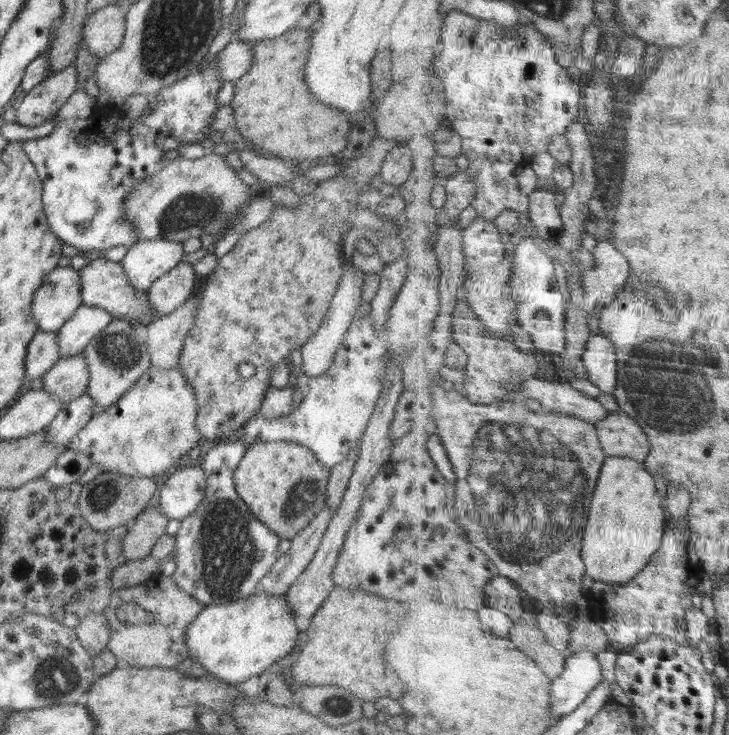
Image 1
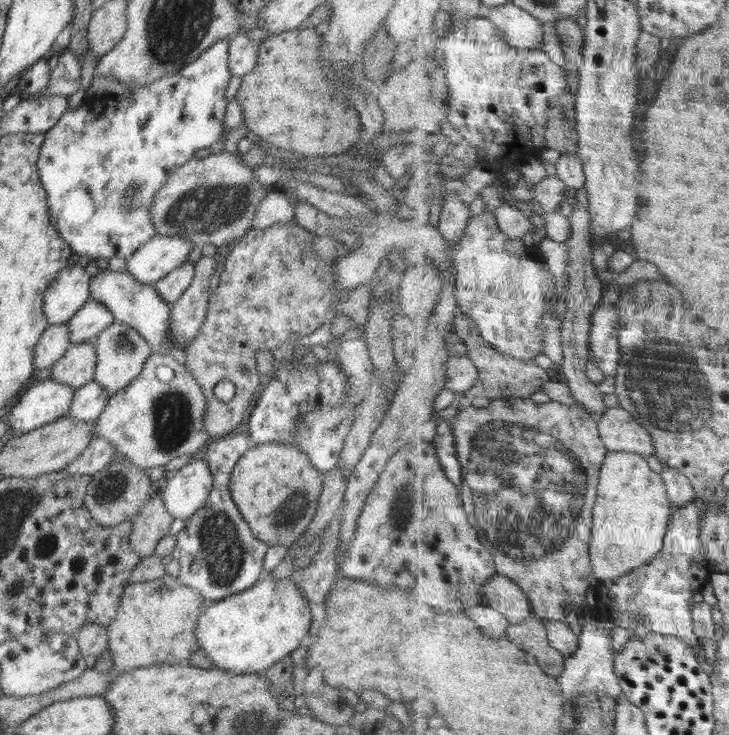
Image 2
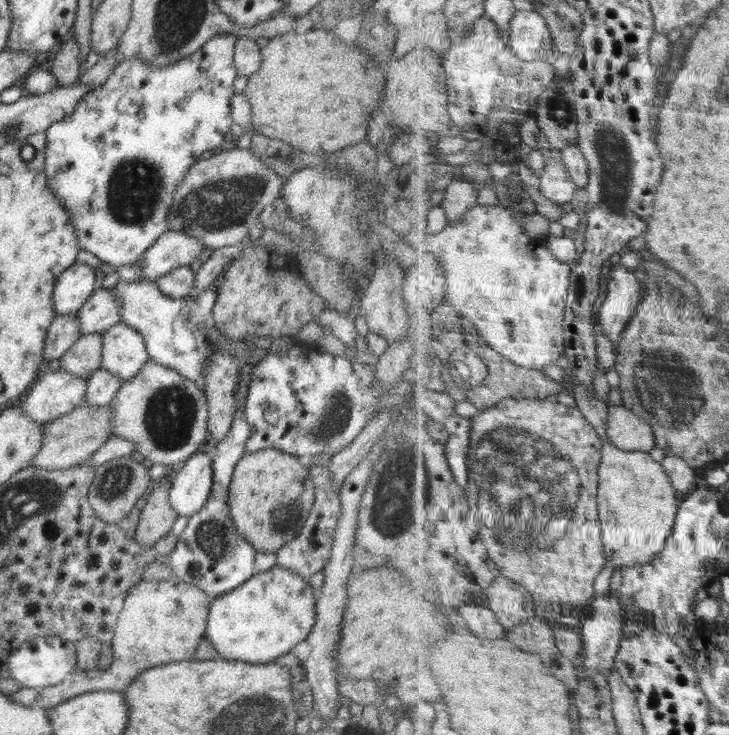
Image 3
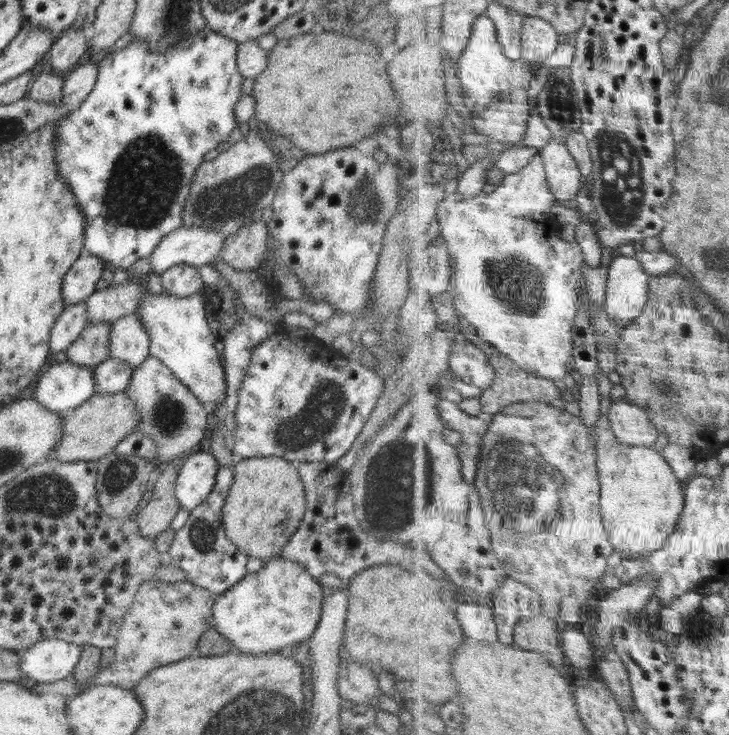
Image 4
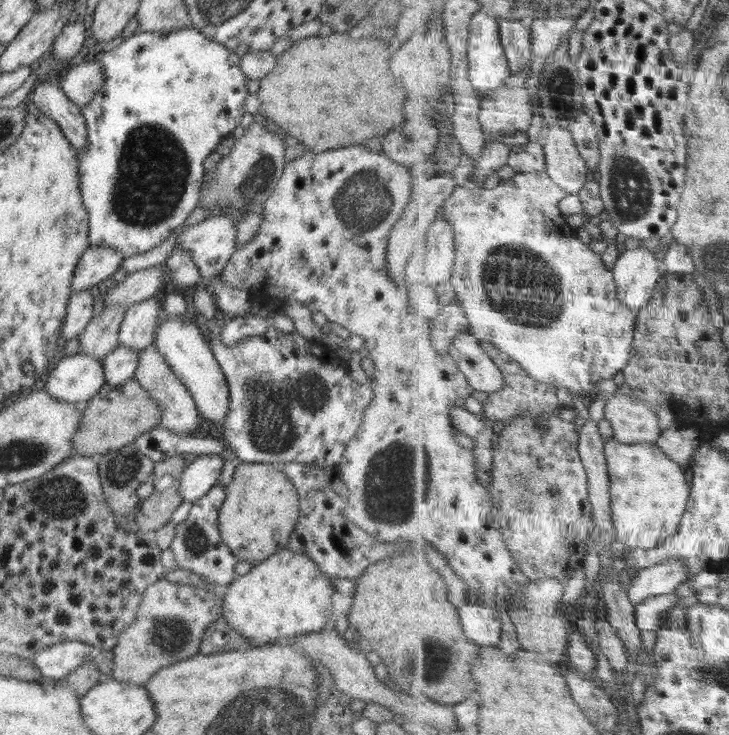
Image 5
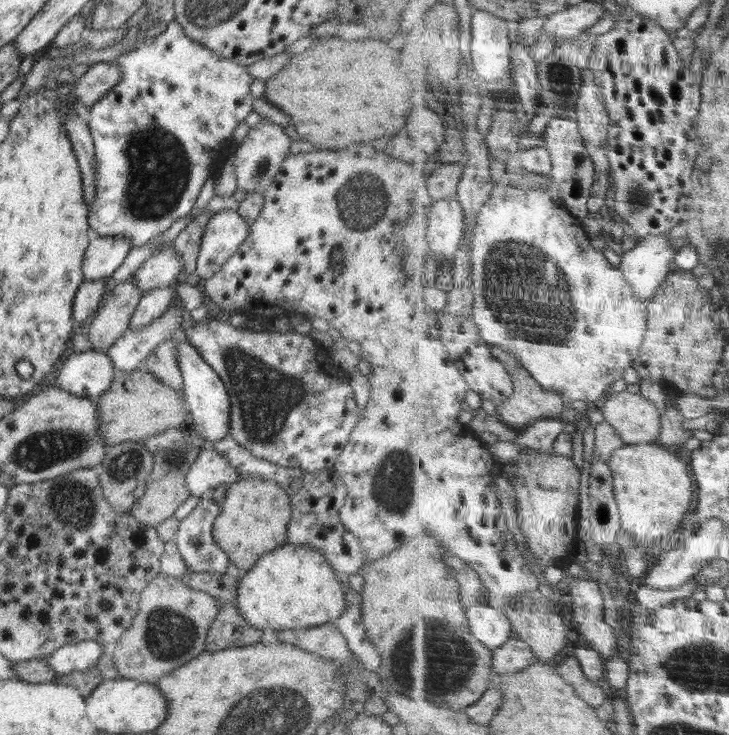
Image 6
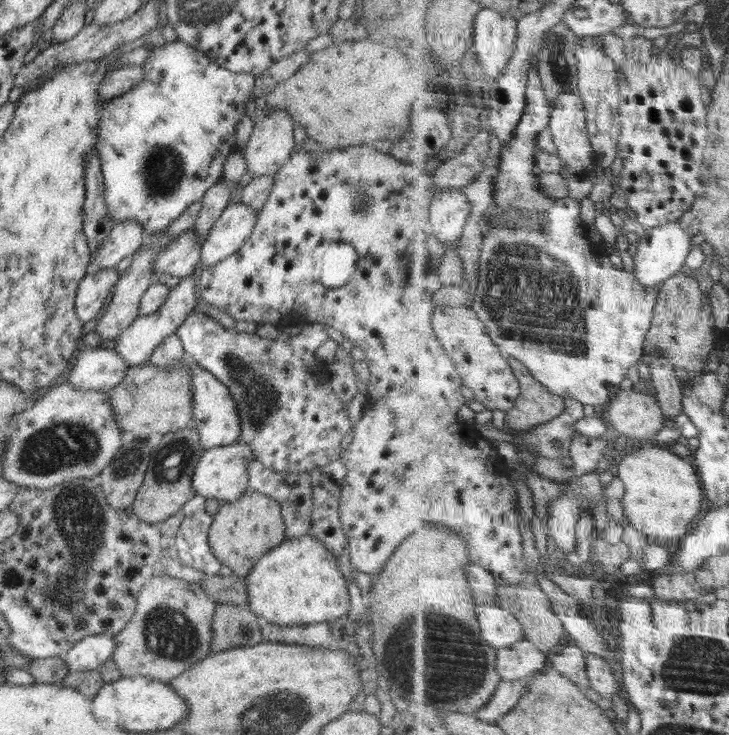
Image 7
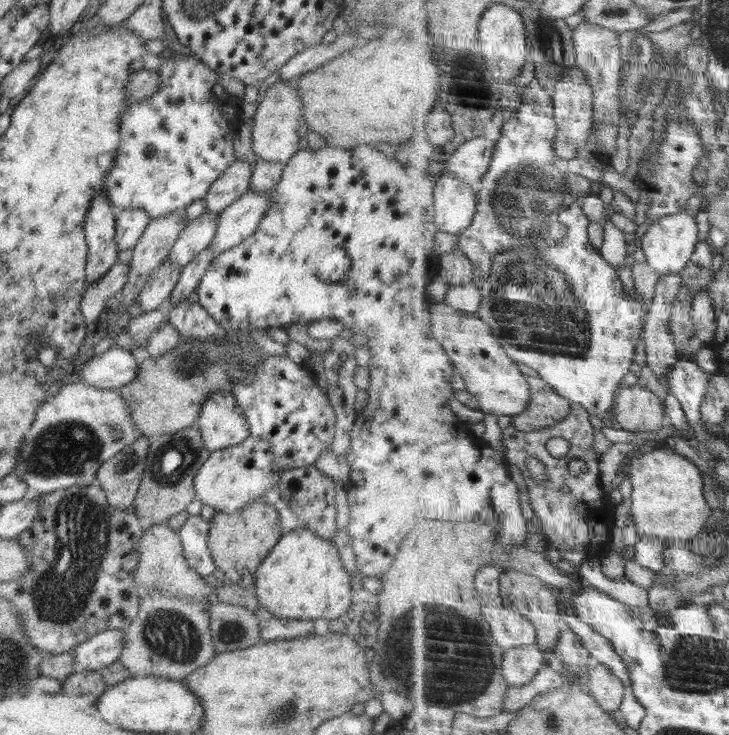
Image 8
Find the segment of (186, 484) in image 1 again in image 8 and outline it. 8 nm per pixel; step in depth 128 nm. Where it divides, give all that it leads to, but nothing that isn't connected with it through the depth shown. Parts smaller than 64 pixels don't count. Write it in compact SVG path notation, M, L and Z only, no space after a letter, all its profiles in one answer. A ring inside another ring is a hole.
M251 435L240 444L211 451L194 476L194 492L202 504L232 514L252 501L262 500L264 491L276 487L279 474L271 466L272 457L274 452L267 441Z

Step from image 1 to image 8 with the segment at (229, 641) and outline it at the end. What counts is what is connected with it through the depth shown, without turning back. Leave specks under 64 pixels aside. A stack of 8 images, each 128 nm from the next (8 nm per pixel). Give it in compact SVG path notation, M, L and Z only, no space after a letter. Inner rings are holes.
M298 528L284 533L278 540L278 544L258 566L253 588L258 596L258 602L262 604L263 614L276 618L311 621L326 618L330 621L351 610L351 577L342 564L334 542L319 538L315 532L307 528Z

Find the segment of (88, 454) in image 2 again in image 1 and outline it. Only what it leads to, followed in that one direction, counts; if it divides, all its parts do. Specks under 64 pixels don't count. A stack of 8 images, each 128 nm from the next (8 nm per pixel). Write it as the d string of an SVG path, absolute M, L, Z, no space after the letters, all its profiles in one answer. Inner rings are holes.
M66 449L64 453L60 453L56 457L54 465L42 478L54 484L54 486L72 484L78 481L83 473L88 470L91 466L91 460L92 458L82 454L82 452Z

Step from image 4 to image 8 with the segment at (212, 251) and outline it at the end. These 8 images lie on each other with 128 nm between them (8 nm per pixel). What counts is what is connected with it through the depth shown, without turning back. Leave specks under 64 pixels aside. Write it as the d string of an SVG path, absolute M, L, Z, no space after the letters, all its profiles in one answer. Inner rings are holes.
M248 190L220 212L216 235L210 243L214 255L234 248L256 232L258 224L268 210L267 198L269 196L270 194L256 194Z

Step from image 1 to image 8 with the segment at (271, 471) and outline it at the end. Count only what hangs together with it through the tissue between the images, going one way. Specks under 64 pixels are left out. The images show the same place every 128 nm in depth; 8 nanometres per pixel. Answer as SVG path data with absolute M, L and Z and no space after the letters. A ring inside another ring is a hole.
M256 500L232 514L215 511L209 523L207 546L216 568L226 574L226 580L253 588L258 566L283 535L279 512L263 500Z

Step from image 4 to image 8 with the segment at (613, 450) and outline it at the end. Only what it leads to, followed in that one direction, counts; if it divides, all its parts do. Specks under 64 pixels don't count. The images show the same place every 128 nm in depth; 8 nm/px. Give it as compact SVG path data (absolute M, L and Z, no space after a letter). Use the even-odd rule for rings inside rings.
M654 447L629 460L627 474L633 484L631 508L637 533L635 552L644 536L686 543L695 536L704 536L709 530L708 520L713 509L704 496L702 472L692 460L675 451Z

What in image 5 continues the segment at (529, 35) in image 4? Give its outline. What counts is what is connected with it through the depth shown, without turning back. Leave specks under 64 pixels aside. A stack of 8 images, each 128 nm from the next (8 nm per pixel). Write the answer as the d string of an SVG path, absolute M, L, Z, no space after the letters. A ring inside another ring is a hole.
M578 18L535 19L531 28L532 42L535 45L535 56L550 57L562 44L562 38L570 34Z

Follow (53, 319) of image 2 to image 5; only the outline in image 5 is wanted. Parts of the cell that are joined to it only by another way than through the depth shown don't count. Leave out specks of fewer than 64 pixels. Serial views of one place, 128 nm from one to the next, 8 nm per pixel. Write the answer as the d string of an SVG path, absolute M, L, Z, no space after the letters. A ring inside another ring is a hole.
M89 246L80 257L74 275L72 275L72 290L89 290L102 280L113 276L119 270L122 256L108 246Z

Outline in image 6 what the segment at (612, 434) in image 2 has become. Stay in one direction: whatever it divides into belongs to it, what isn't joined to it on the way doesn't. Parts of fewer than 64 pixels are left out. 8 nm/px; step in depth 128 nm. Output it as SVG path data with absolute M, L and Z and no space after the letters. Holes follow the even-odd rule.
M634 388L614 392L602 412L627 445L659 442L661 439L663 414L654 402Z

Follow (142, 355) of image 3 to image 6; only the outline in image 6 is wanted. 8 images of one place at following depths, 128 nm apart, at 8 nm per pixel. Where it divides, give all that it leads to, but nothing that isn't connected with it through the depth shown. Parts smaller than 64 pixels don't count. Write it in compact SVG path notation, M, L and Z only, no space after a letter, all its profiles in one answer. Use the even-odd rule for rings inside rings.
M172 287L154 288L150 292L144 292L138 306L130 317L130 330L142 330L150 326L154 320L162 316L162 312L170 307L174 296Z

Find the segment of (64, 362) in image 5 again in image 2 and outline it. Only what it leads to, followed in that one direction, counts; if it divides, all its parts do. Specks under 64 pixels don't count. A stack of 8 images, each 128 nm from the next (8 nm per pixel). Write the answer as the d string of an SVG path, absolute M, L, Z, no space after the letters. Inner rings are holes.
M51 378L33 380L5 413L11 434L25 434L66 415L74 390L68 384L60 384Z

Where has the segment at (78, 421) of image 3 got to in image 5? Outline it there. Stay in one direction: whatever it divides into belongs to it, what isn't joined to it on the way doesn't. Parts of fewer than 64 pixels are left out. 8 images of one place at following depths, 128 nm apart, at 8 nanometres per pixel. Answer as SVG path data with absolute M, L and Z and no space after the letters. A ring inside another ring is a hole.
M135 379L120 386L104 383L100 391L81 408L79 429L71 439L74 453L97 459L107 452L133 443L144 432L156 428L159 423L159 409L151 398Z

